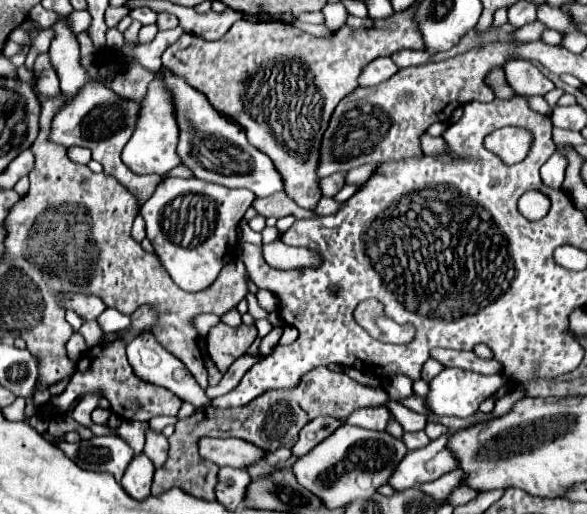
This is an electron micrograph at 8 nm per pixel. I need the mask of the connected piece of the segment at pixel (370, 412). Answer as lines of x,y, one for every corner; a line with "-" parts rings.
359,409
347,417
347,423
363,427
363,429
385,431
389,423
389,411
387,409

